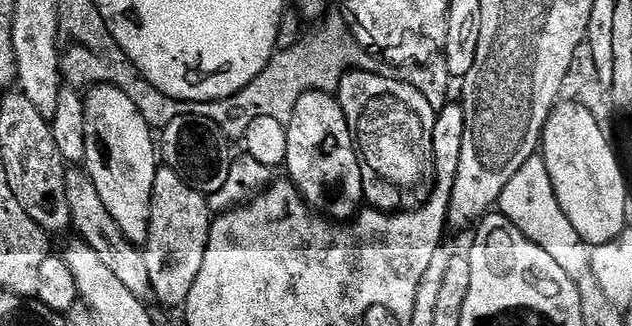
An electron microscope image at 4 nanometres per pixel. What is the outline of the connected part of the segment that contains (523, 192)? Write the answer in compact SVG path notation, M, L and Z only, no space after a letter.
M542 158L529 159L510 178L500 200L500 211L508 221L512 221L512 225L516 225L516 229L520 229L520 233L524 233L524 237L540 245L544 253L549 253L560 264L560 269L564 269L564 273L577 277L589 268L588 245L580 233L572 229L572 221L568 221L564 209L560 209L560 201L552 189L552 181Z

